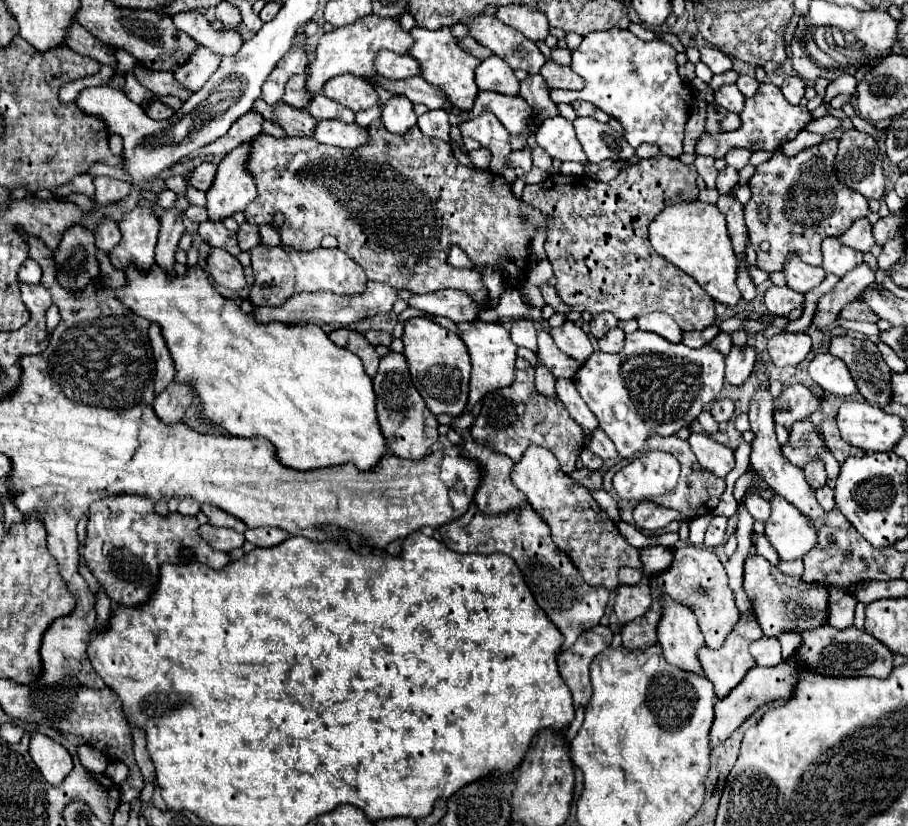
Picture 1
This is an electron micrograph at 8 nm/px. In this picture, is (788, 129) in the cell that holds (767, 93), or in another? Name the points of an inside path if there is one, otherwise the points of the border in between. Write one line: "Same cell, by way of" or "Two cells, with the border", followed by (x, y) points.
Same cell, by way of (779, 106)

